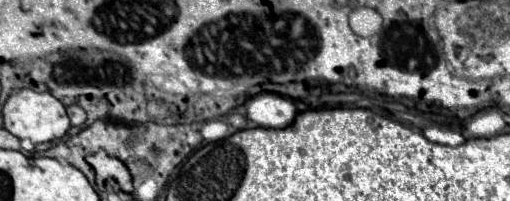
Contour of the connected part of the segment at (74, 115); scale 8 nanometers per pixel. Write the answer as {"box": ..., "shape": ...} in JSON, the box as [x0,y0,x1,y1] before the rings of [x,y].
{"box":[67,104,87,126],"shape":[[[75,104],[67,108],[67,114],[69,114],[69,120],[71,120],[71,124],[73,124],[73,126],[81,126],[81,124],[87,120],[85,110],[83,110],[81,106],[75,106]]]}

